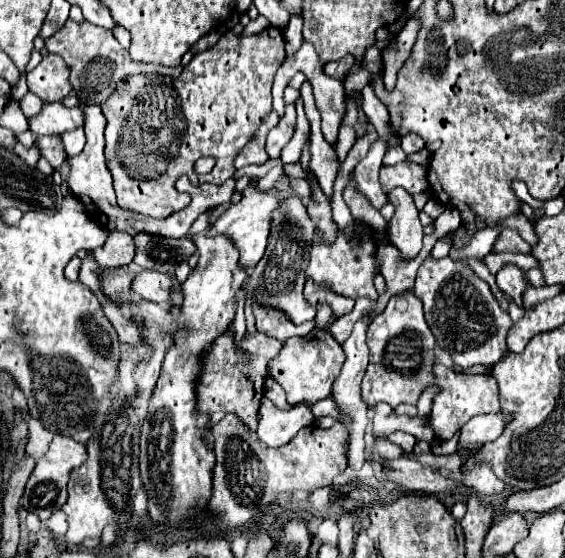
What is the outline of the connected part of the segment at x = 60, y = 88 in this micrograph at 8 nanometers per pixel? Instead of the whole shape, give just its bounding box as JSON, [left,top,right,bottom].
[27,53,73,101]

